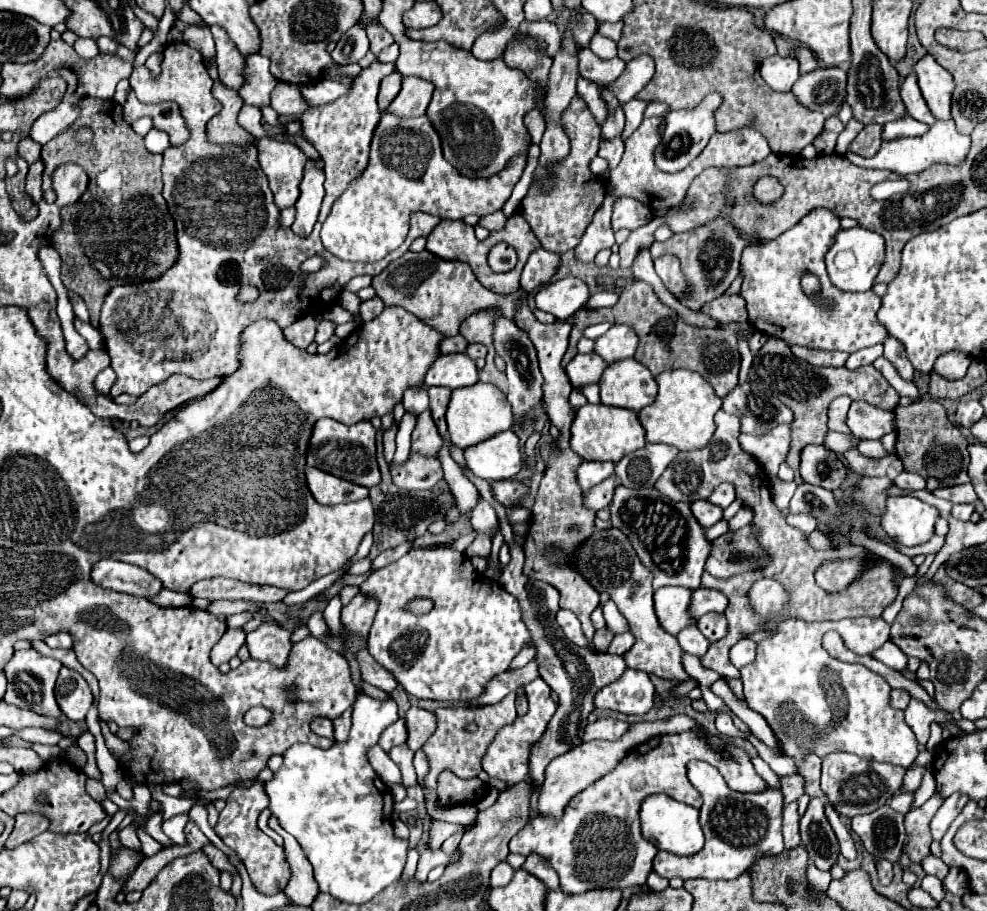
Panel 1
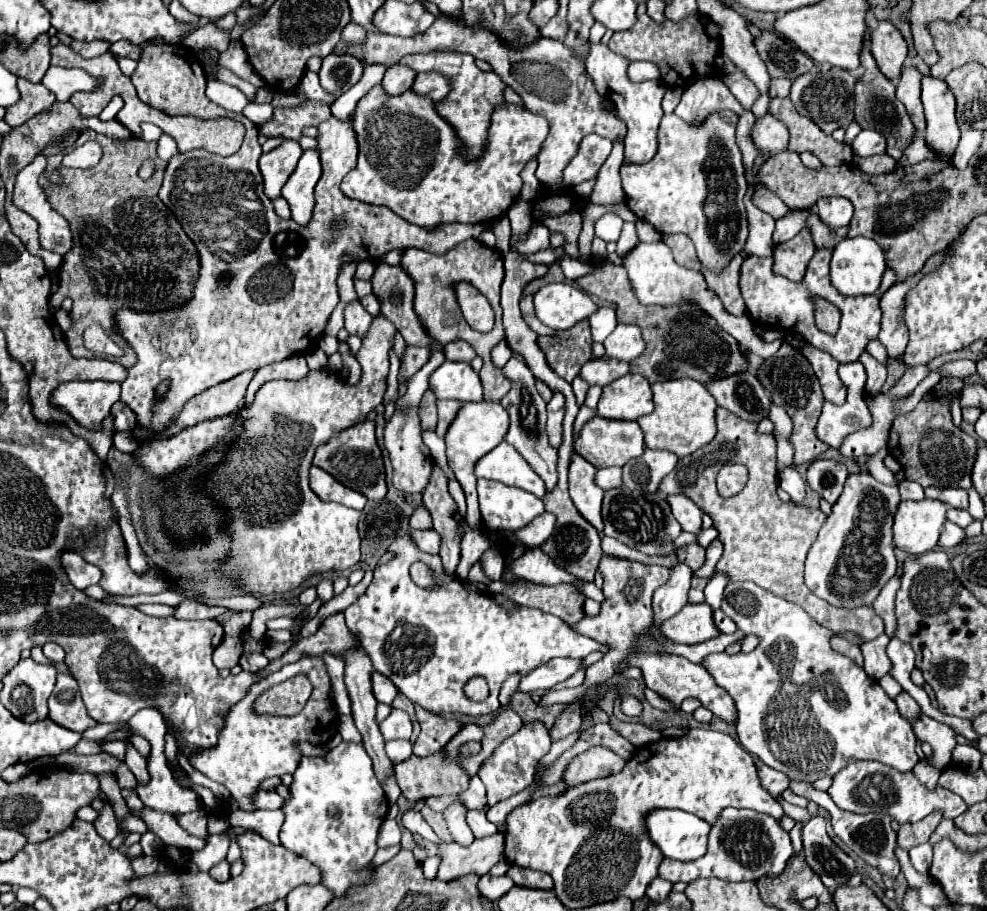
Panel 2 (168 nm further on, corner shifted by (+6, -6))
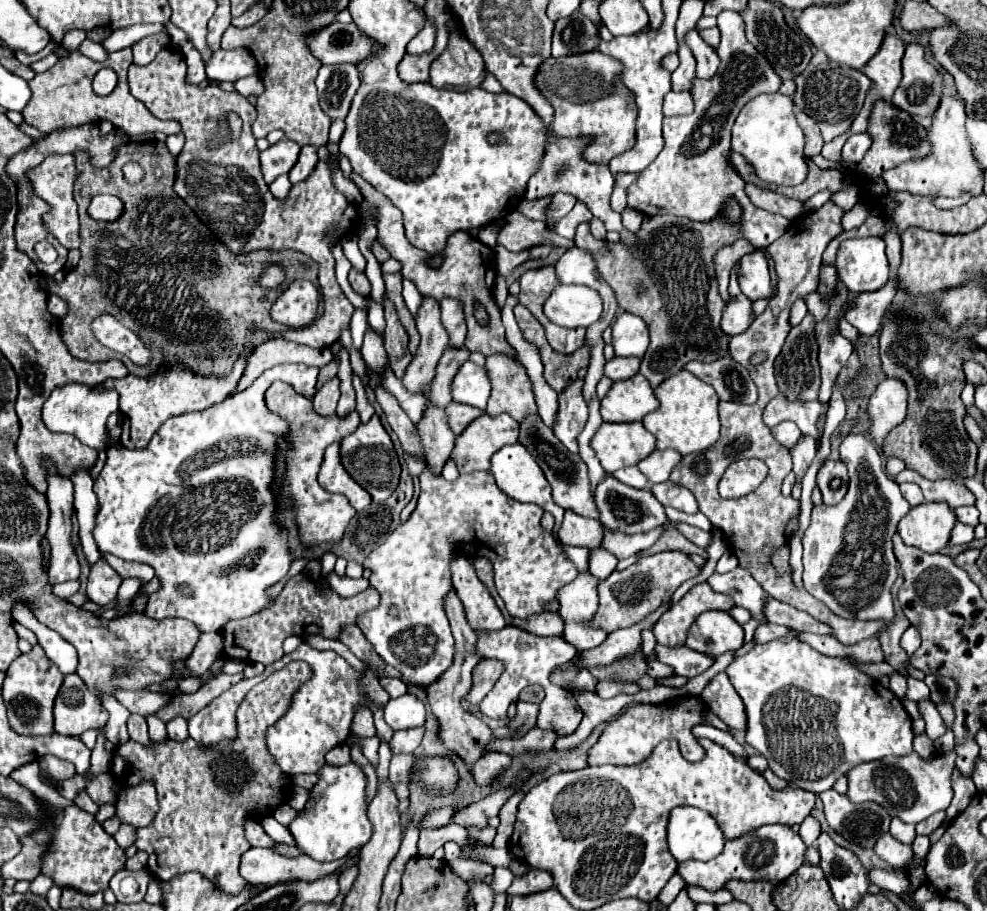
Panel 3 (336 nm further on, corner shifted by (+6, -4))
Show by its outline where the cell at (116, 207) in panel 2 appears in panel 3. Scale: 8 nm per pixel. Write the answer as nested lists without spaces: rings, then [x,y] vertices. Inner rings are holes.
[[[130,141],[128,145],[122,145],[118,149],[116,161],[108,169],[94,169],[86,151],[78,151],[78,153],[74,153],[74,157],[76,157],[76,169],[78,169],[78,177],[74,181],[74,201],[78,203],[78,215],[80,215],[80,237],[82,237],[80,253],[82,253],[82,257],[80,257],[80,263],[64,277],[64,281],[60,285],[46,285],[48,293],[56,293],[58,297],[62,297],[68,303],[68,313],[66,313],[66,317],[60,319],[60,333],[62,333],[62,341],[66,343],[66,347],[70,349],[70,353],[74,357],[92,361],[92,355],[88,355],[88,337],[92,333],[90,323],[94,317],[108,313],[108,315],[120,319],[124,325],[128,325],[128,329],[138,333],[138,337],[142,337],[144,345],[152,353],[150,365],[142,367],[142,365],[129,363],[131,361],[126,356],[105,347],[109,356],[107,360],[121,360],[132,375],[148,377],[150,375],[148,369],[152,365],[154,365],[154,369],[158,369],[166,361],[182,361],[182,363],[190,365],[194,371],[204,373],[204,375],[210,375],[210,373],[226,375],[232,369],[234,359],[238,357],[238,353],[244,347],[246,329],[250,329],[250,327],[260,327],[260,329],[268,329],[268,331],[289,329],[284,324],[274,323],[274,319],[270,317],[270,309],[278,297],[278,291],[283,291],[297,279],[311,281],[316,287],[319,287],[317,264],[300,252],[284,251],[282,255],[276,255],[276,253],[270,255],[268,251],[256,251],[250,255],[234,257],[226,249],[226,245],[220,243],[206,229],[206,225],[202,225],[198,221],[194,211],[172,191],[176,163],[162,141],[142,141],[142,143]],[[128,161],[138,161],[140,167],[146,171],[144,179],[136,185],[130,185],[124,179],[122,167]],[[154,165],[162,167],[162,171],[164,171],[162,179],[156,179],[152,175]],[[98,193],[110,193],[110,195],[116,195],[122,199],[124,211],[116,221],[112,221],[112,223],[94,221],[88,215],[86,209],[88,209],[92,197]],[[272,263],[280,264],[287,271],[285,282],[278,289],[256,287],[256,277]]]

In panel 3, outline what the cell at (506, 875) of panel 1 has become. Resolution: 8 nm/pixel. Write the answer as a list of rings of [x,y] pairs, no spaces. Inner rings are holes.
[[[496,867],[494,869],[494,881],[490,883],[490,889],[494,891],[494,895],[498,893],[504,893],[512,883],[512,873],[510,869],[504,869],[504,867]]]

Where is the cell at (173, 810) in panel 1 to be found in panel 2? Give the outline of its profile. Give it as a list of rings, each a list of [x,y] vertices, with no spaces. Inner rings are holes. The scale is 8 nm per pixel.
[[[128,743],[128,753],[126,753],[126,765],[132,769],[138,781],[148,783],[148,771],[146,771],[146,759]]]

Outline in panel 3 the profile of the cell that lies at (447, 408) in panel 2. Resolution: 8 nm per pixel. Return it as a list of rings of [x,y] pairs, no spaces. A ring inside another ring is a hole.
[[[450,403],[446,407],[446,415],[448,415],[448,421],[450,421],[450,429],[454,435],[460,435],[464,431],[464,427],[474,421],[476,417],[482,415],[480,409],[474,409],[472,405],[462,405],[462,403]]]

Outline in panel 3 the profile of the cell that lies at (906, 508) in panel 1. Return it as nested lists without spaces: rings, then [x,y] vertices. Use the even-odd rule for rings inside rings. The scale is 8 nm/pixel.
[[[922,503],[912,507],[898,523],[898,535],[906,545],[926,553],[938,553],[946,547],[956,523],[954,511],[946,503]]]

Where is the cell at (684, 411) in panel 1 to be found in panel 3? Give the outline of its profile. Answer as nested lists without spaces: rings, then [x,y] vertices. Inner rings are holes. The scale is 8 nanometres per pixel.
[[[680,371],[654,389],[660,407],[648,413],[642,423],[656,437],[656,449],[676,449],[680,455],[690,455],[708,449],[720,437],[718,421],[718,395],[714,387],[706,385],[688,371]]]

